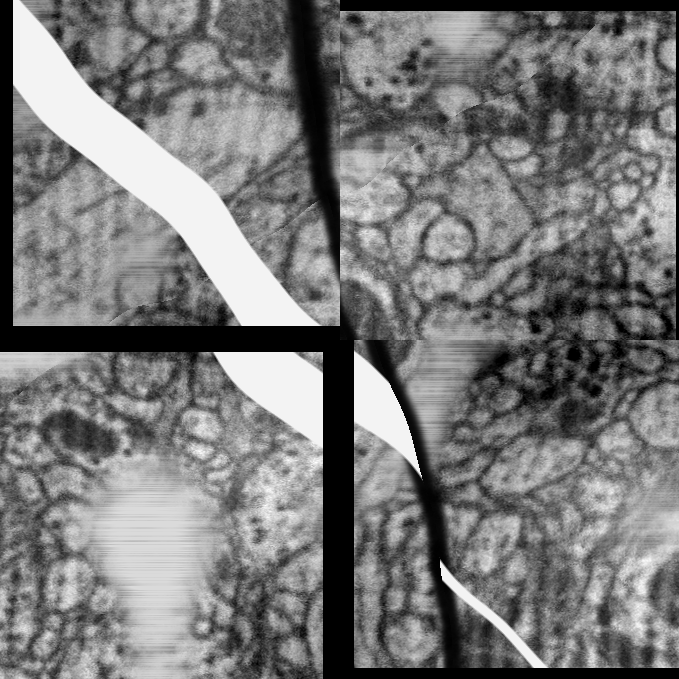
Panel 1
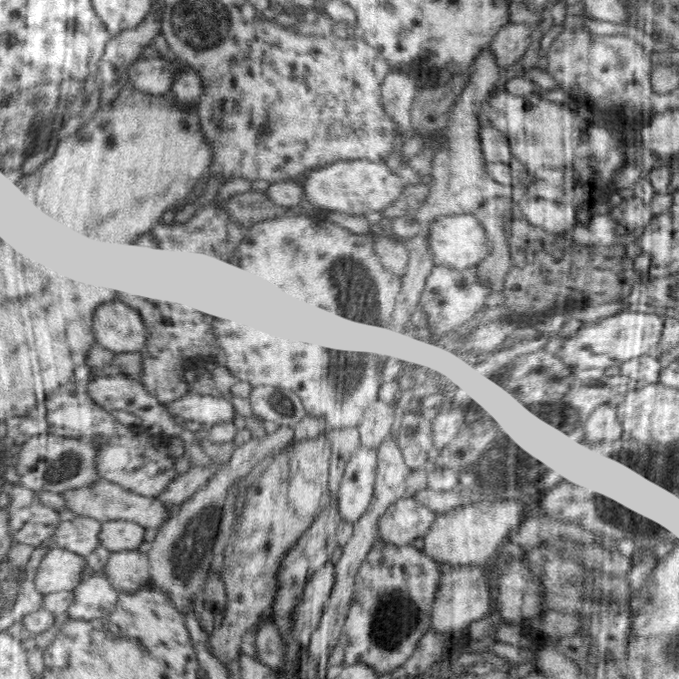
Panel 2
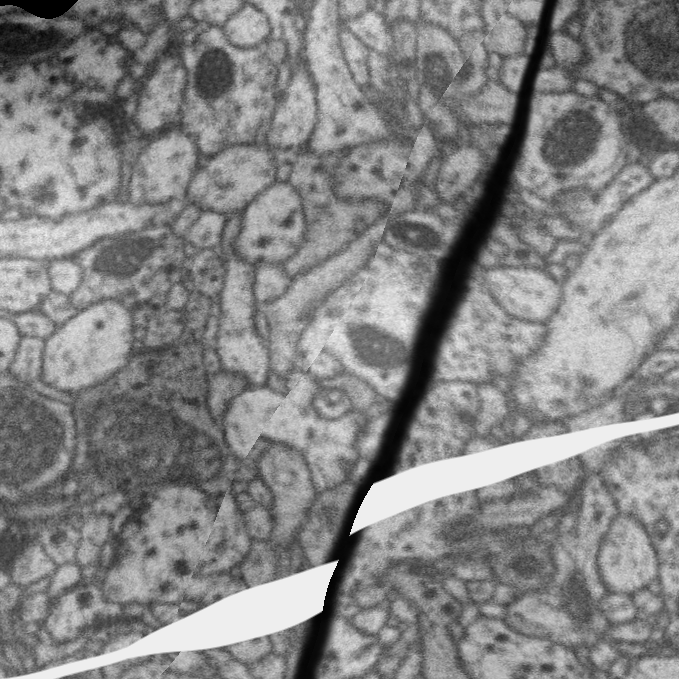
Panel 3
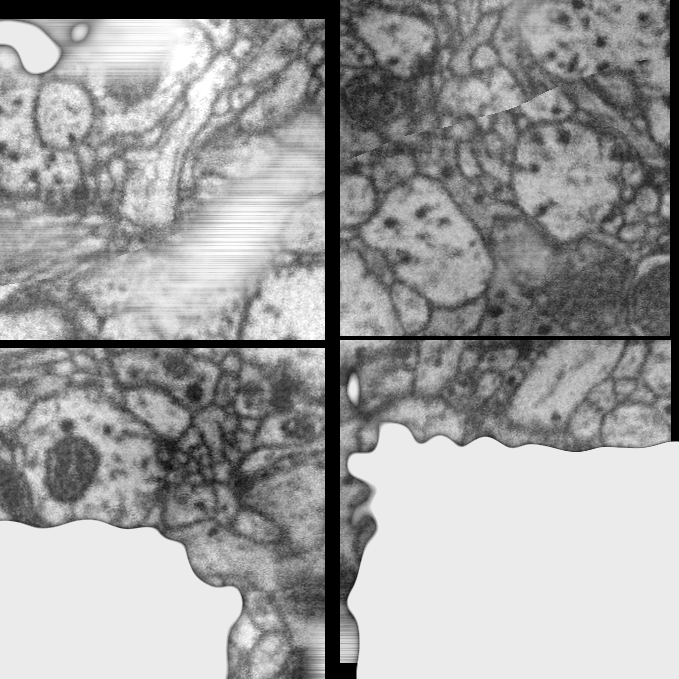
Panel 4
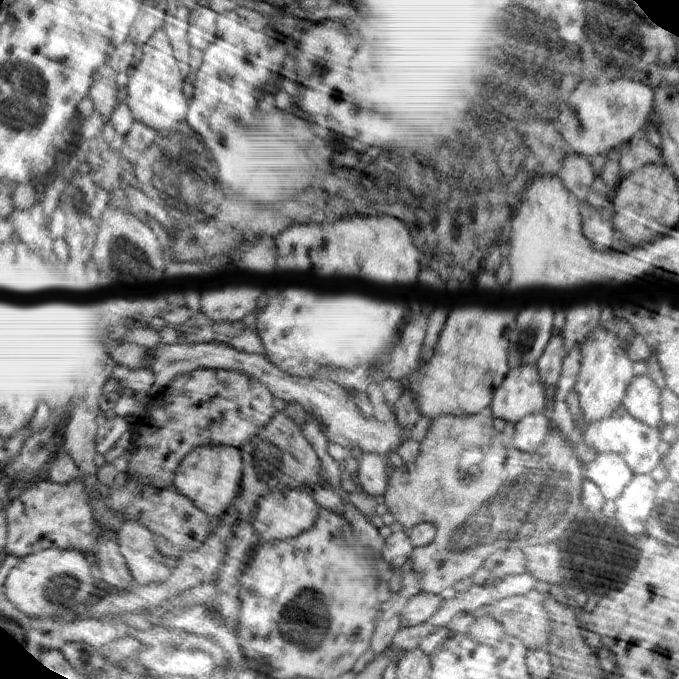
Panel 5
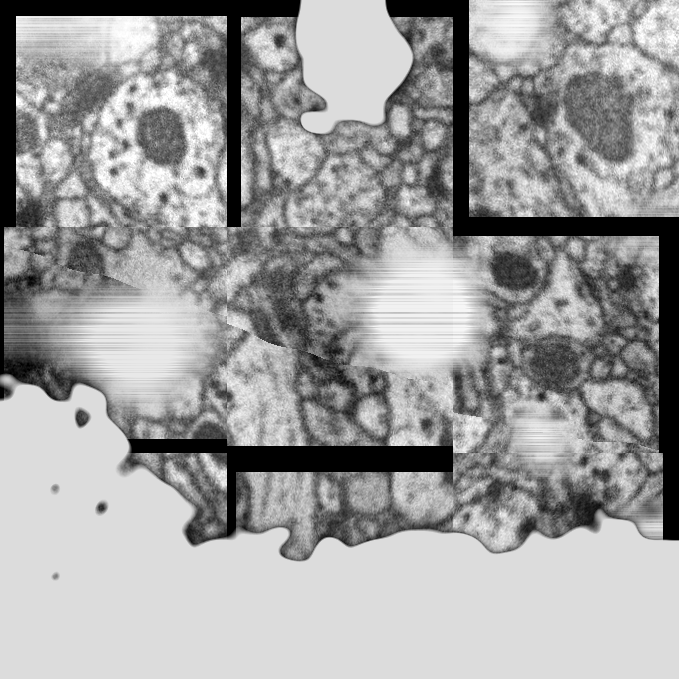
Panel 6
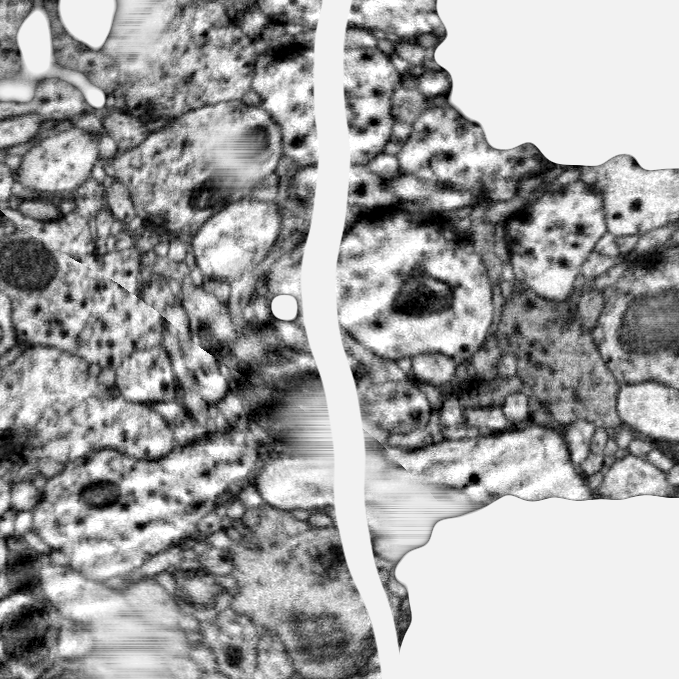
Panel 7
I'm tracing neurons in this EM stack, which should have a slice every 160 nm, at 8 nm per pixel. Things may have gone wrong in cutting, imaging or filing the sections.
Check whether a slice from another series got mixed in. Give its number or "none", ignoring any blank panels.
none

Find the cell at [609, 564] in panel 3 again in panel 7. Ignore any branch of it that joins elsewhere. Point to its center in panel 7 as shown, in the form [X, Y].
[63, 162]

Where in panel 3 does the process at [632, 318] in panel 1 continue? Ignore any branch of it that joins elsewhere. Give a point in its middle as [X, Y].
[91, 345]

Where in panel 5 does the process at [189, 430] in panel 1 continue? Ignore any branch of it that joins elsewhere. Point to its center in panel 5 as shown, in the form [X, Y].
[279, 516]

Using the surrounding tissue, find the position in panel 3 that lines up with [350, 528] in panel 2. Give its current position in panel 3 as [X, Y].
[283, 175]

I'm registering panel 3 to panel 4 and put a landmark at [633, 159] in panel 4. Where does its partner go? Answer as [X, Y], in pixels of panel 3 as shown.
[98, 580]

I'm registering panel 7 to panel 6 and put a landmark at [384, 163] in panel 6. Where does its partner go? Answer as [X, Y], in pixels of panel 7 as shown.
[140, 251]

